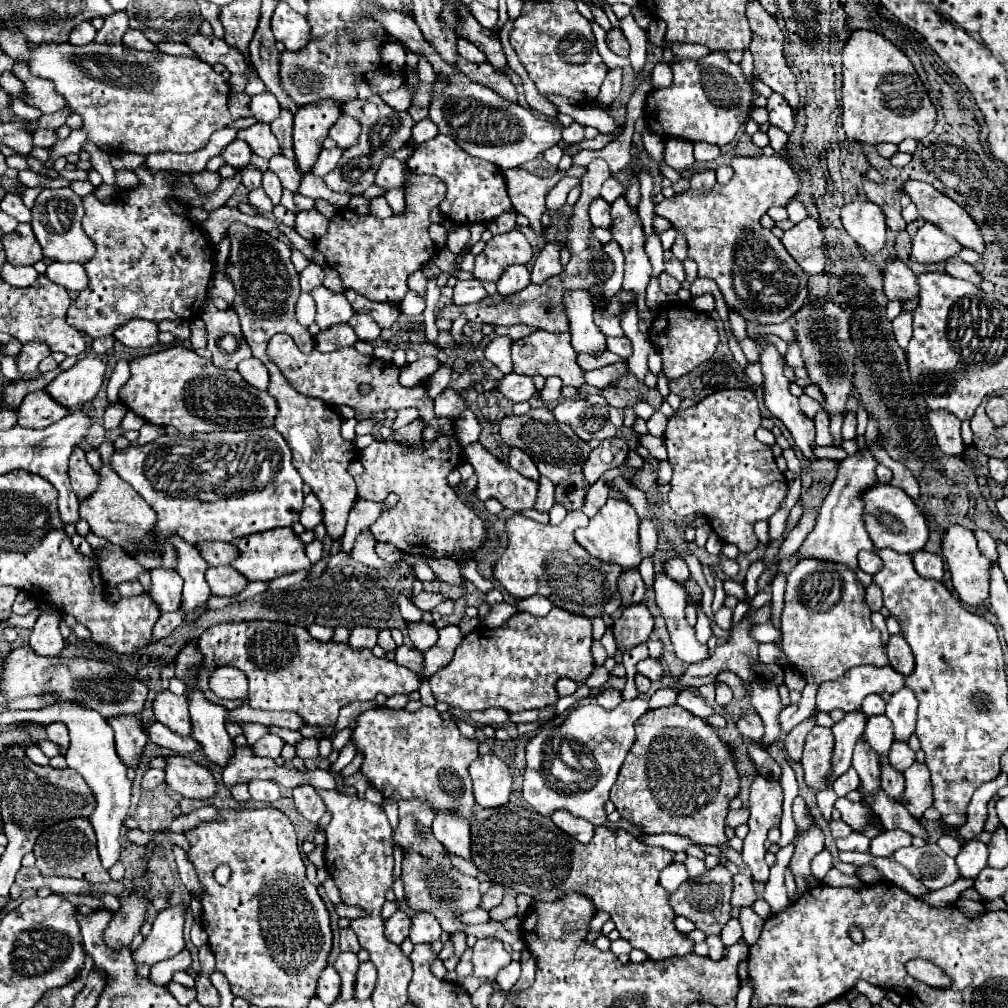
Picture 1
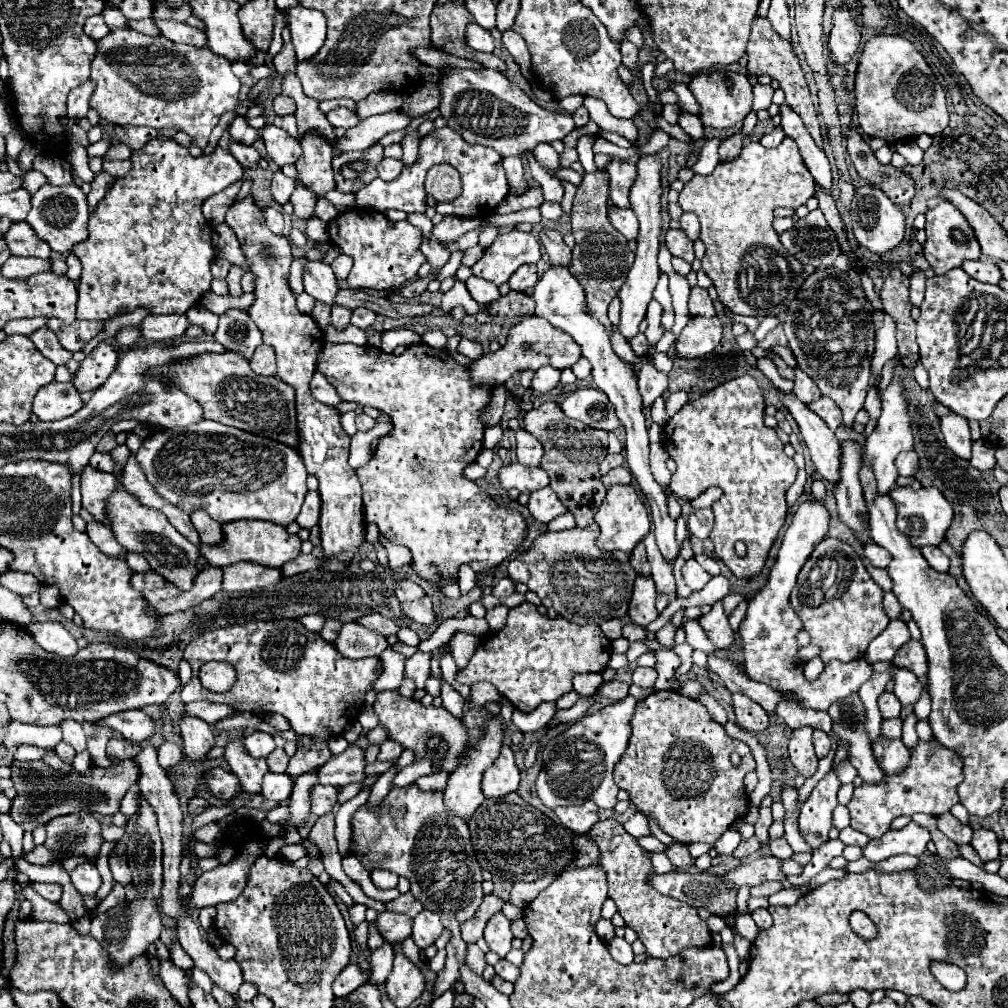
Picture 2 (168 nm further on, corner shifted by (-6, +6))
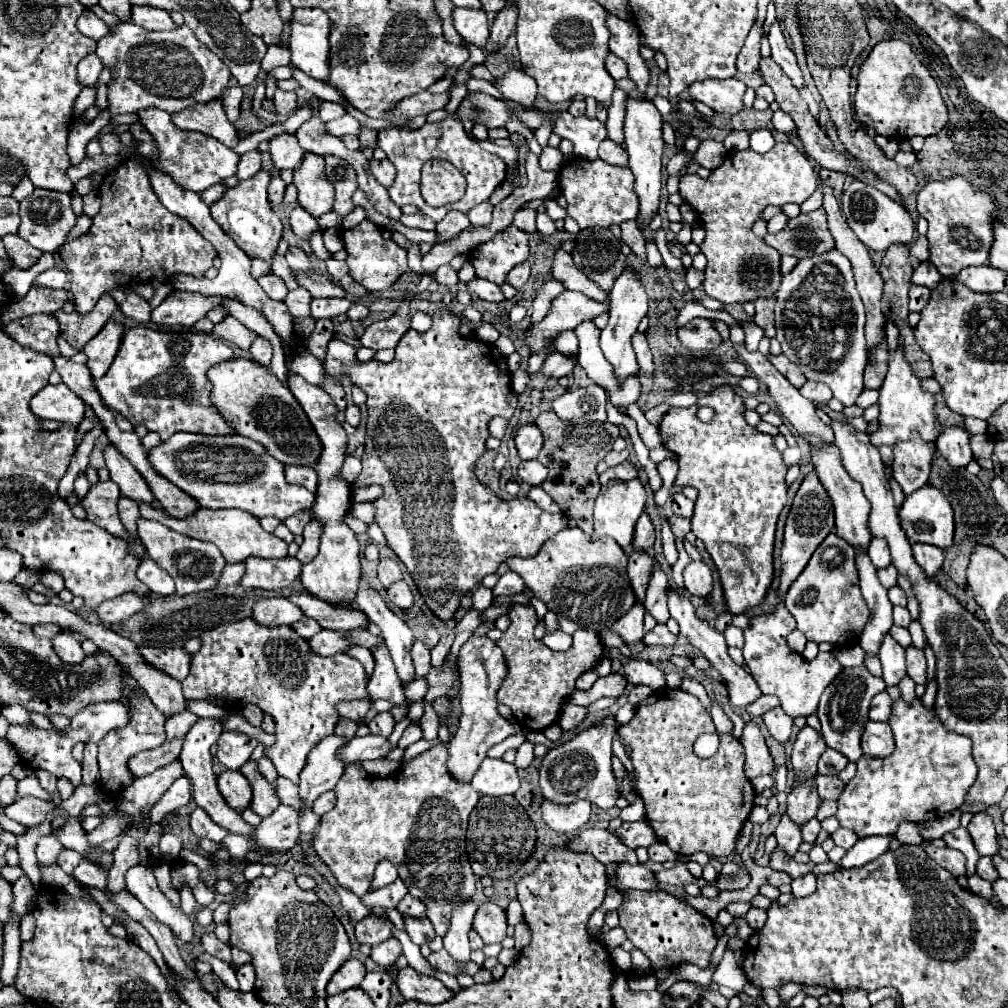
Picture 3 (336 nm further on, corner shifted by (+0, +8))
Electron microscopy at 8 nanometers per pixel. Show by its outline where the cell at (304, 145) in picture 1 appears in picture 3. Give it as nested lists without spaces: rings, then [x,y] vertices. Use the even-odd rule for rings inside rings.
[[[312,152],[294,168],[292,184],[298,188],[298,204],[304,206],[314,218],[332,210],[332,184],[324,172],[324,158]]]

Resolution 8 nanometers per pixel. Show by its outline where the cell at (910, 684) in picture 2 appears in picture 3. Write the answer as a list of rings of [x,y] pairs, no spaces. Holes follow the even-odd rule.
[[[890,636],[884,638],[882,648],[880,648],[880,662],[884,670],[884,682],[888,688],[898,686],[900,680],[908,674],[906,672],[906,658],[904,658],[904,648],[896,644]]]

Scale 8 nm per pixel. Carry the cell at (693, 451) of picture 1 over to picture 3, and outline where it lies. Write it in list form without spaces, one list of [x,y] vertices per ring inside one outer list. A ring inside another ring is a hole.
[[[728,384],[718,386],[718,388],[712,390],[710,394],[702,396],[702,398],[698,400],[698,404],[700,404],[700,406],[710,406],[710,408],[718,410],[718,416],[716,416],[712,422],[706,424],[706,422],[700,422],[700,420],[694,416],[694,406],[692,406],[692,408],[670,408],[670,410],[664,414],[664,418],[662,418],[660,426],[658,426],[658,430],[660,430],[660,436],[662,436],[662,444],[664,444],[670,452],[676,454],[678,464],[680,464],[680,470],[678,470],[678,476],[676,476],[676,482],[674,482],[674,484],[676,484],[678,488],[692,486],[692,488],[698,490],[698,500],[696,500],[694,516],[692,516],[692,534],[704,542],[708,554],[712,556],[712,560],[714,560],[714,564],[716,564],[716,568],[718,568],[718,572],[720,572],[720,580],[722,580],[722,588],[724,588],[724,594],[726,594],[728,610],[730,610],[732,614],[738,614],[738,612],[744,612],[746,608],[752,608],[752,606],[760,604],[760,600],[764,598],[764,594],[766,594],[766,590],[768,590],[768,586],[770,586],[770,582],[772,582],[772,570],[774,570],[774,568],[772,568],[772,552],[774,552],[776,520],[778,520],[778,516],[780,516],[780,512],[782,512],[782,508],[784,508],[784,504],[786,504],[786,484],[784,484],[786,464],[782,462],[782,454],[780,454],[780,452],[776,450],[776,446],[774,446],[774,438],[772,438],[770,434],[758,432],[754,426],[750,426],[750,424],[744,420],[744,412],[746,412],[744,400],[736,394],[736,390],[734,390],[732,386],[728,386]]]

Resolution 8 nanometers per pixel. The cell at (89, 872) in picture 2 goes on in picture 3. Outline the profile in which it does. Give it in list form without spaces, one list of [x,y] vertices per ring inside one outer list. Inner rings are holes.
[[[64,850],[64,852],[60,854],[58,866],[60,866],[60,868],[66,872],[66,874],[74,874],[76,866],[80,864],[80,860],[82,860],[82,856],[80,856],[78,852],[72,852],[72,850]]]

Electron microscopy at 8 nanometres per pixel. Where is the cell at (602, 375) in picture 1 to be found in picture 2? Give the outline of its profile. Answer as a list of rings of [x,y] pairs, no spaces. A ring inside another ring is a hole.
[[[580,358],[580,360],[572,366],[572,372],[574,372],[576,378],[580,378],[580,380],[590,378],[590,374],[592,374],[592,370],[590,370],[590,362],[586,362],[586,358]]]

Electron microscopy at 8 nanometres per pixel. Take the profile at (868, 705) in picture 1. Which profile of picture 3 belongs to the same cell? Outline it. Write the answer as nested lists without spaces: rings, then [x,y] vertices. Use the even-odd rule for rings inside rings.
[[[880,692],[872,698],[870,702],[870,720],[888,720],[892,712],[892,700],[888,696],[888,692]]]

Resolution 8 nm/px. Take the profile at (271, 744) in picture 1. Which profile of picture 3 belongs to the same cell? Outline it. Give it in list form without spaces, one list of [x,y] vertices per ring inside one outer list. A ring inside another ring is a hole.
[[[230,730],[230,732],[222,732],[220,738],[218,738],[218,760],[220,764],[224,764],[228,770],[240,770],[240,766],[250,760],[250,754],[252,750],[256,748],[256,740],[242,734],[242,732],[236,732],[236,730]]]

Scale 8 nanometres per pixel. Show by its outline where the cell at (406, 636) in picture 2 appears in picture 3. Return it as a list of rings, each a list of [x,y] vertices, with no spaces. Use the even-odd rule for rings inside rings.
[[[414,640],[412,648],[410,648],[410,656],[412,656],[414,668],[416,668],[416,676],[420,676],[420,678],[426,676],[426,672],[430,668],[430,650],[420,640]]]

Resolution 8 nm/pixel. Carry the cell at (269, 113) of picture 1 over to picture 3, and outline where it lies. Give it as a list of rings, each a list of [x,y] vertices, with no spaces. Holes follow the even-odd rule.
[[[276,90],[272,102],[274,102],[274,106],[276,106],[276,112],[282,114],[282,116],[288,116],[288,114],[294,112],[296,106],[298,106],[296,94],[294,94],[294,92],[282,92],[282,90]]]

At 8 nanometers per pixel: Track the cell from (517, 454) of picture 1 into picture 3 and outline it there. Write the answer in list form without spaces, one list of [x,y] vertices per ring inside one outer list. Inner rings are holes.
[[[534,424],[520,426],[516,430],[516,448],[520,460],[534,460],[542,448],[542,434]]]

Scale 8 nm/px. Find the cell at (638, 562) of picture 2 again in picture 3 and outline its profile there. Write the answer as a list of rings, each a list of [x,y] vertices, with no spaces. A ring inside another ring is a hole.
[[[642,512],[638,524],[636,524],[636,532],[634,532],[634,540],[632,540],[632,548],[652,554],[652,544],[654,544],[654,526],[648,518],[646,512]]]

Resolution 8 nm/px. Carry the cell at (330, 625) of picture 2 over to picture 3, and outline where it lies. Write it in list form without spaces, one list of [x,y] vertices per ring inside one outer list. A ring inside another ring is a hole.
[[[304,618],[304,620],[298,620],[296,624],[292,624],[292,628],[296,626],[296,632],[300,634],[300,636],[304,636],[306,640],[310,638],[310,636],[314,636],[316,632],[320,632],[320,624],[316,624],[316,620],[312,620],[312,618]]]

